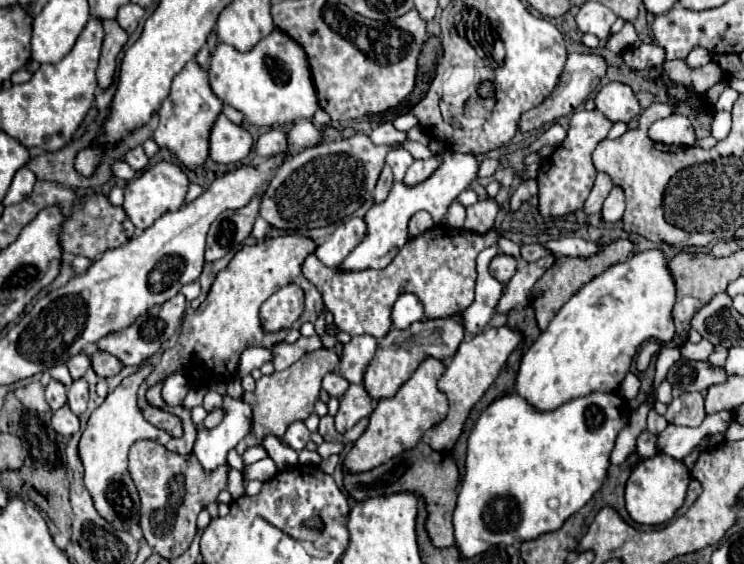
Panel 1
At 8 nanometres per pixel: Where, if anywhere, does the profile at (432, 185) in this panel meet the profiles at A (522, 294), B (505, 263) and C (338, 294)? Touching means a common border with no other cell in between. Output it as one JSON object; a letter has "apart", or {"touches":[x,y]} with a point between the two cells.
{"A":"apart","B":"apart","C":{"touches":[372,268]}}

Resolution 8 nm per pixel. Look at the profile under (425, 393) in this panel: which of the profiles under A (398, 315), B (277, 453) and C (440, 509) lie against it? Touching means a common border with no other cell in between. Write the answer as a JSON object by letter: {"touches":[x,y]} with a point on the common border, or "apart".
{"A":"apart","B":"apart","C":{"touches":[385,463]}}

